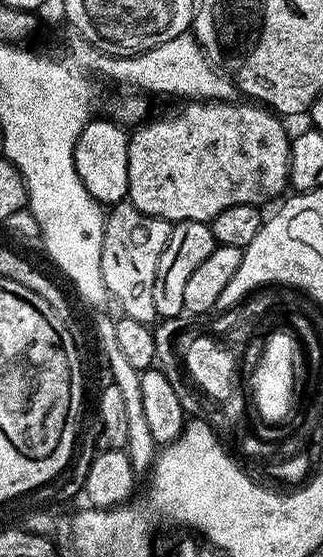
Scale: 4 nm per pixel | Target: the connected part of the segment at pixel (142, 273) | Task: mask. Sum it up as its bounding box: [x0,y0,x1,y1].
[101,201,172,325]

